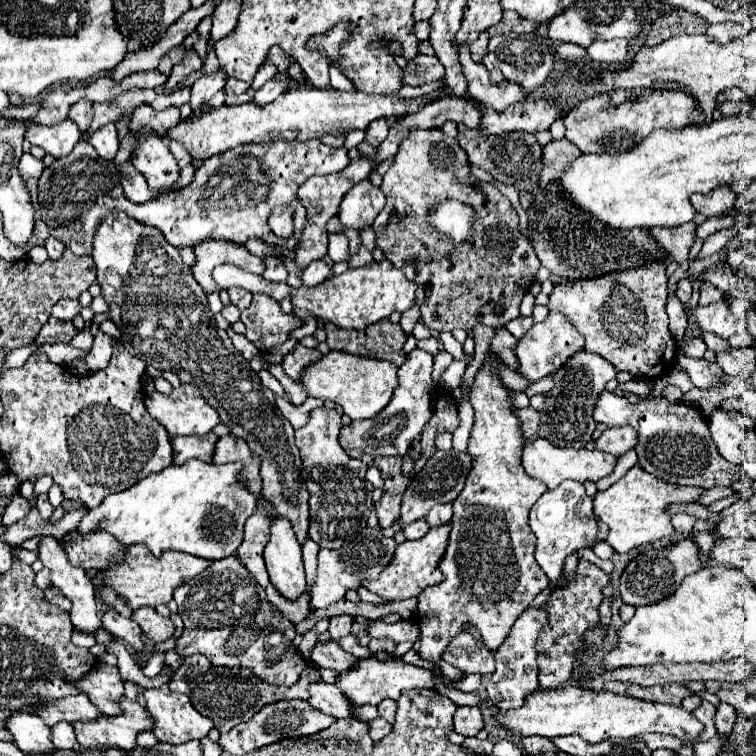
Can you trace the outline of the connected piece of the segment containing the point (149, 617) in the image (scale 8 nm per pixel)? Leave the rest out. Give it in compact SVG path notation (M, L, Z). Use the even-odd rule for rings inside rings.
M140 607L132 613L132 619L142 627L142 631L154 641L154 643L160 643L160 641L166 641L172 631L174 631L174 625L168 617L162 617L156 609L152 607Z

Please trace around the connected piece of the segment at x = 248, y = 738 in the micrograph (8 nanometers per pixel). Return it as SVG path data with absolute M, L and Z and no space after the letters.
M278 701L272 703L268 707L262 707L248 723L240 723L238 727L232 727L226 733L220 733L218 745L222 747L224 753L230 755L246 755L252 753L264 745L276 743L280 739L288 739L288 737L300 737L300 735L312 735L316 731L322 731L330 727L330 715L324 715L316 709L298 709L298 701Z

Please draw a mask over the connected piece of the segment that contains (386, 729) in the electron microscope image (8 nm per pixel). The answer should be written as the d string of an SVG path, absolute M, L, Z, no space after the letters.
M374 719L374 721L370 721L368 723L368 727L370 727L370 739L374 741L374 743L378 743L378 741L382 741L388 733L390 733L390 729L392 729L392 725L390 723L386 723L384 719Z

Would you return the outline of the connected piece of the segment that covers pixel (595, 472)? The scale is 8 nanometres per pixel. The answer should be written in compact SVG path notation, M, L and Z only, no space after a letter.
M534 439L524 447L522 453L522 467L524 471L534 477L540 479L548 485L548 489L558 487L564 479L576 479L576 481L598 481L604 475L608 475L616 465L616 457L604 453L604 451L590 451L590 449L564 449L564 447L556 447L552 445L548 439Z

